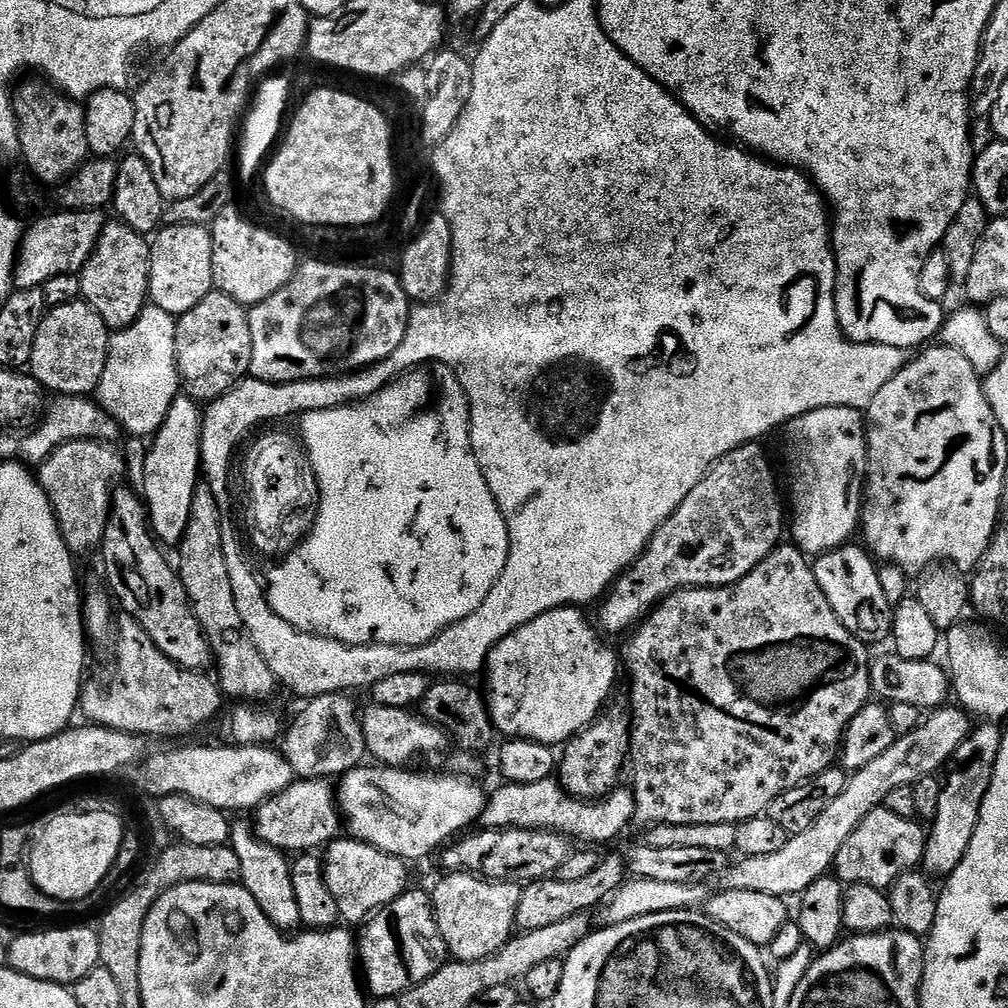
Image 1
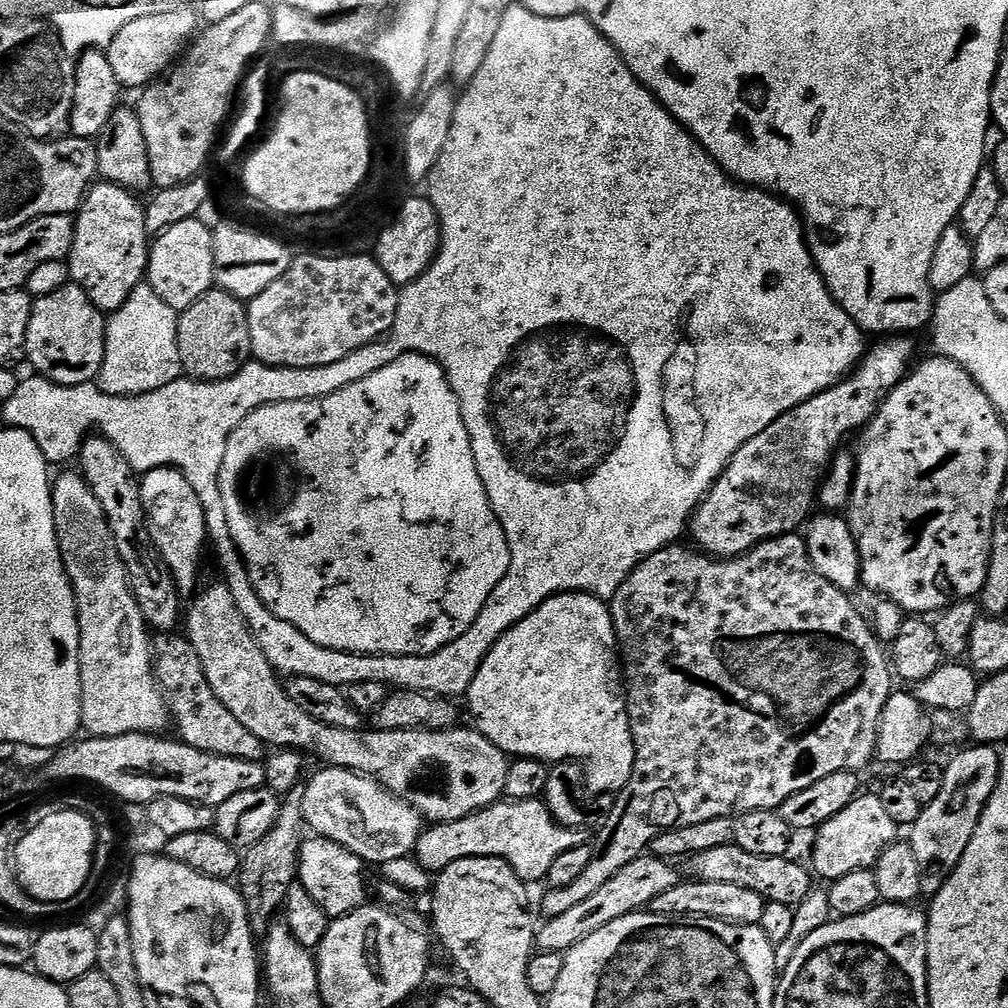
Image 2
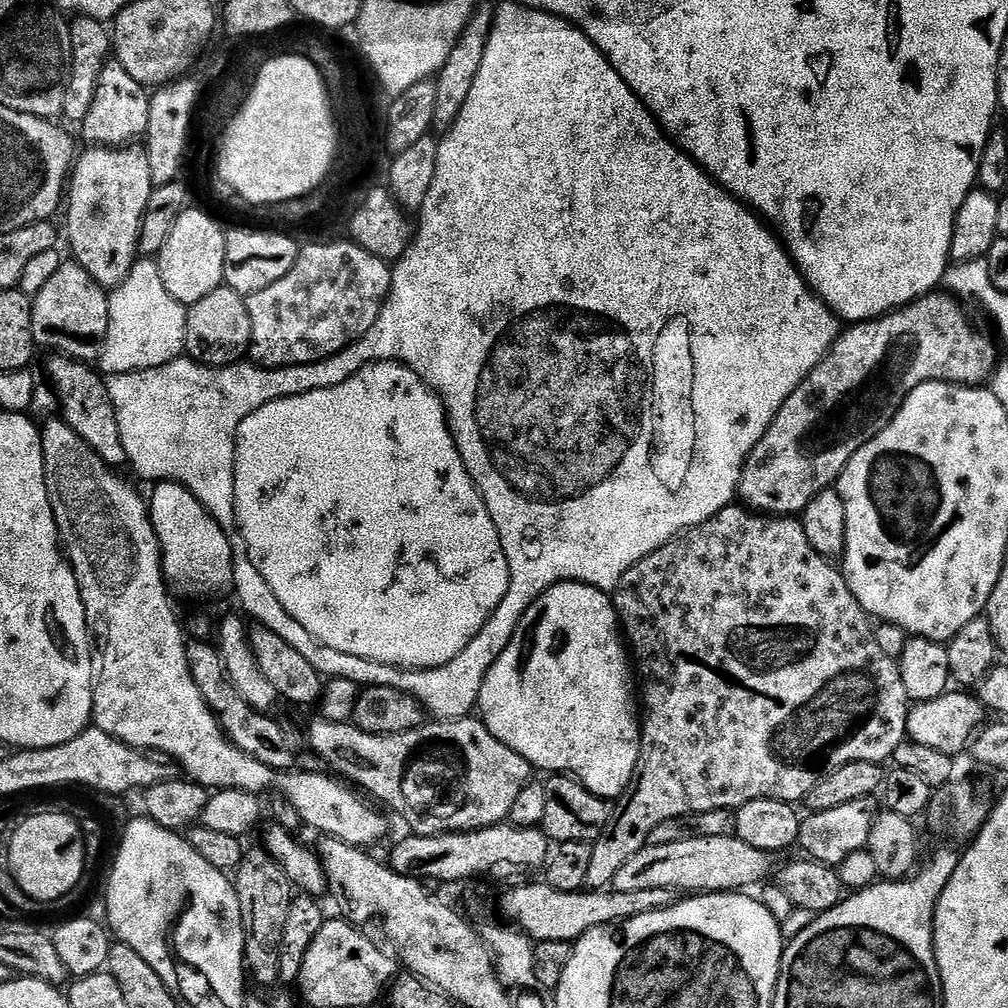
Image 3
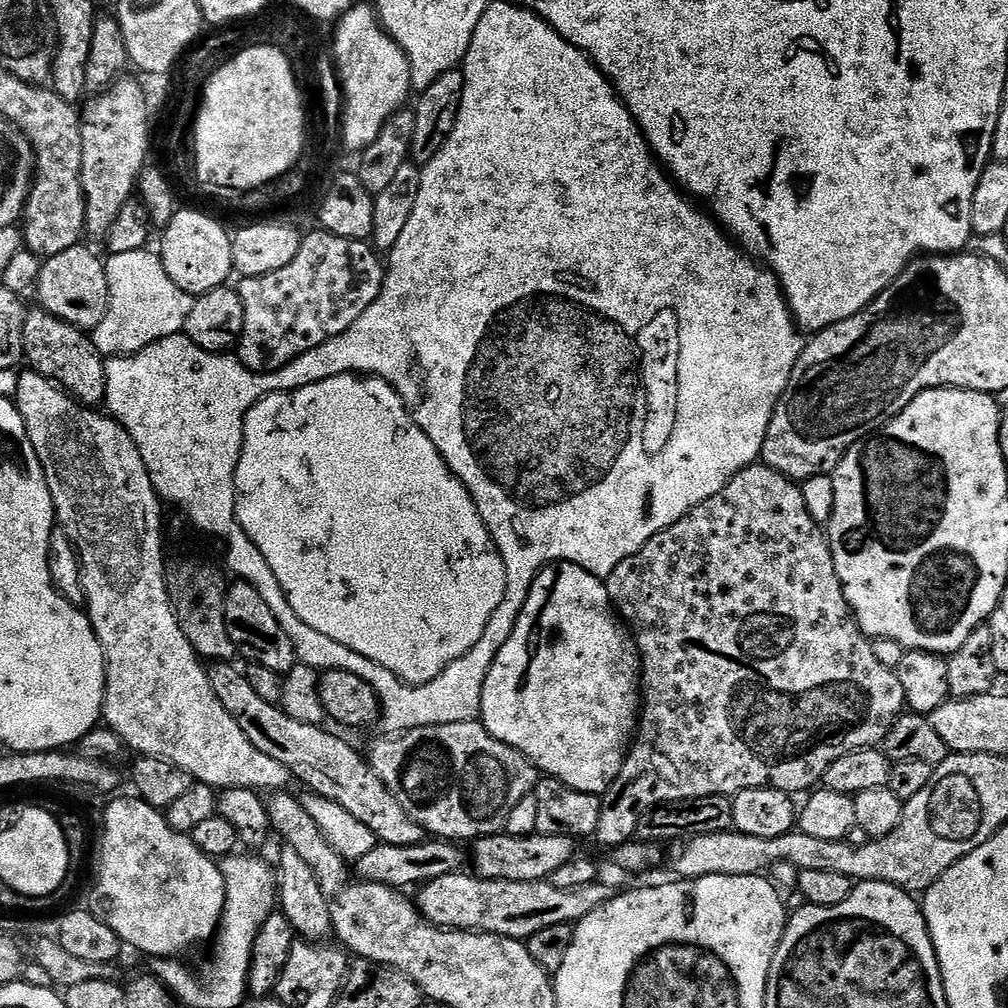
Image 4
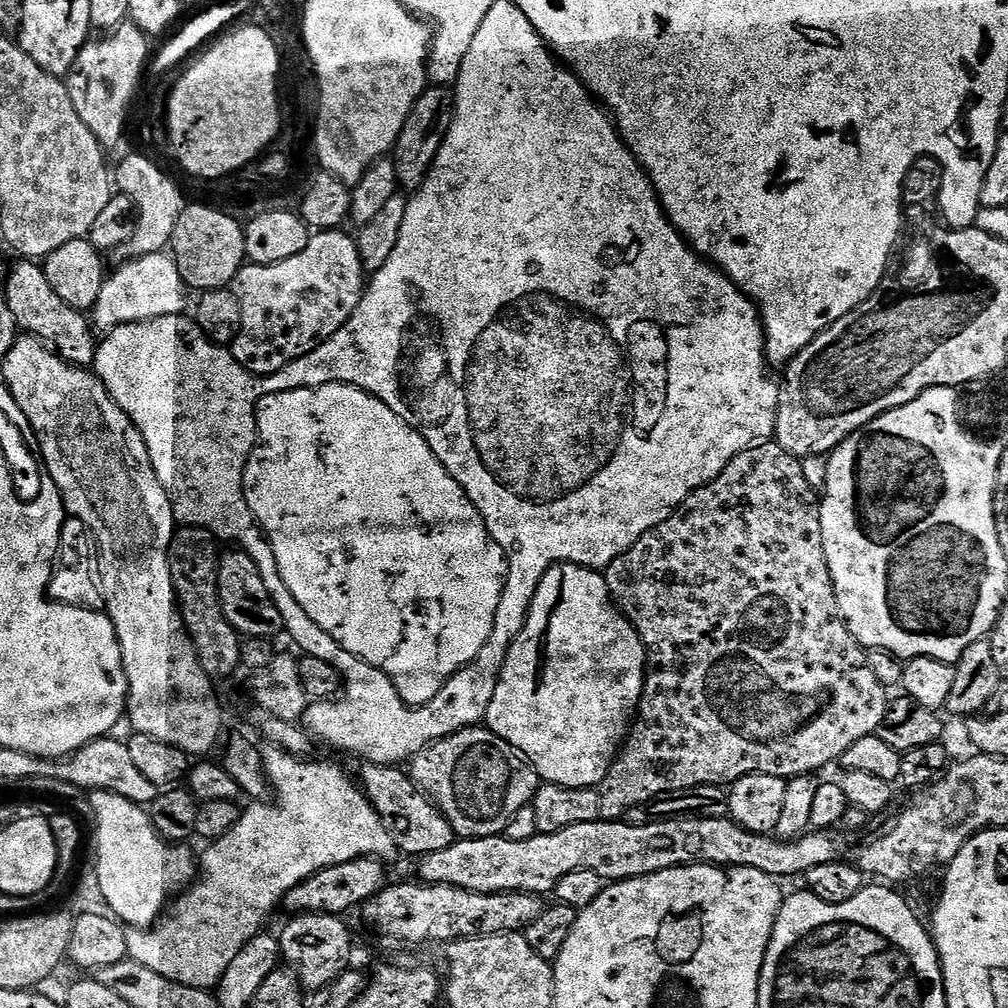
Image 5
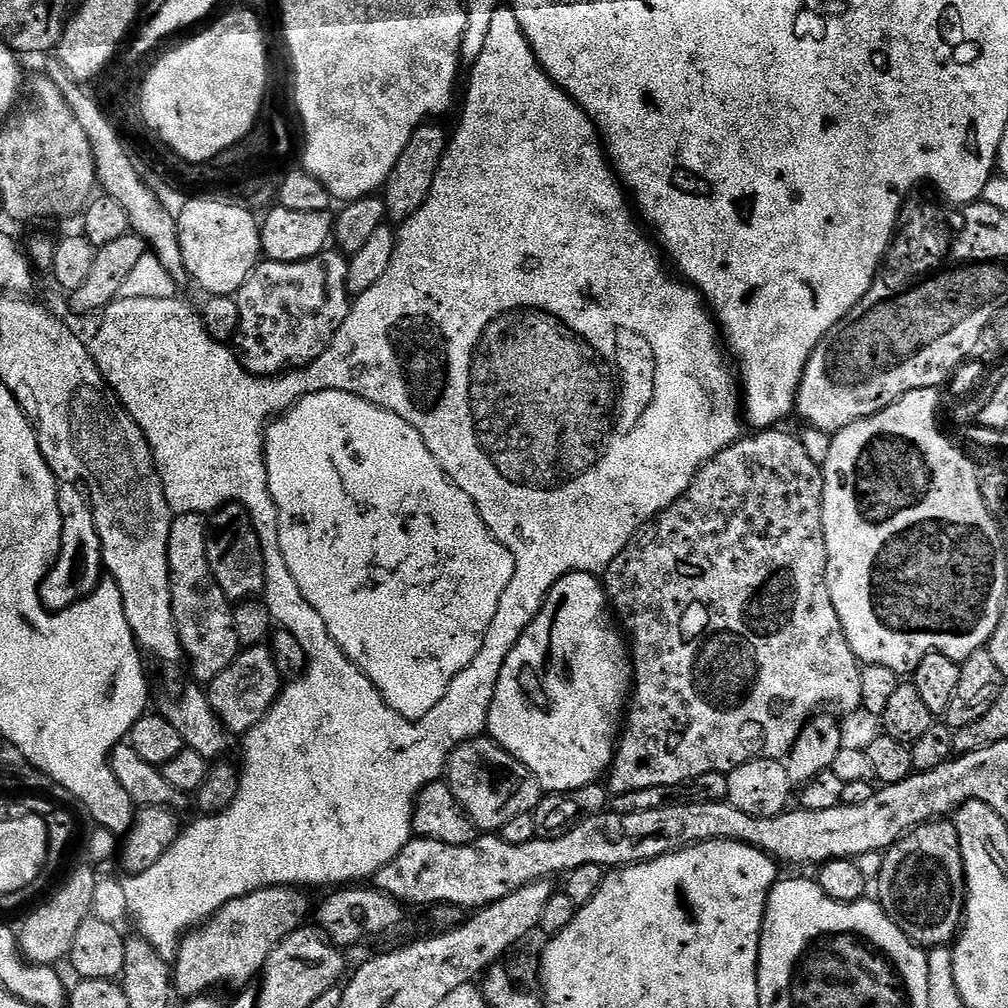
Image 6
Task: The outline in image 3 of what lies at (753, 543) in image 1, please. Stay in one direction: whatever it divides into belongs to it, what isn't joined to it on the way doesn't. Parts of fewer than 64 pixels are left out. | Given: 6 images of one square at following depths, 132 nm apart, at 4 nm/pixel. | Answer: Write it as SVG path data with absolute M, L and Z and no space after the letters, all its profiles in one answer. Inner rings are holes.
M937 290L931 292L929 296L918 298L913 304L907 304L905 308L899 308L896 312L888 312L884 316L879 316L876 320L861 320L845 327L841 331L840 337L832 344L832 349L824 355L824 361L802 381L798 390L794 390L794 394L790 394L790 398L786 398L782 410L778 410L774 422L766 430L762 442L758 442L758 446L754 446L754 450L748 455L748 461L744 463L744 473L740 475L739 499L749 509L760 514L789 518L802 514L806 510L806 506L810 506L810 502L819 492L833 487L839 481L842 470L850 462L854 453L862 446L866 446L866 442L870 442L870 438L874 438L879 432L886 430L886 426L890 426L890 422L894 418L894 414L898 414L902 402L906 402L906 398L914 390L918 390L918 386L922 386L926 382L938 382L939 380L947 384L967 384L969 386L980 386L991 381L998 363L997 345L994 340L994 345L992 345L992 340L988 336L976 336L976 328L968 321L968 316L964 313L963 307L965 308L965 305L955 295L944 290Z

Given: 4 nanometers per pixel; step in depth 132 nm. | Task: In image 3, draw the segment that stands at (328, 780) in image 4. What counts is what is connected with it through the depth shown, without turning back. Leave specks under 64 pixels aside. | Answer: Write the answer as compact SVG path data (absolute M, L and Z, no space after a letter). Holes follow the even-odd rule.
M211 643L208 644L188 644L188 665L198 690L202 690L202 698L206 698L233 746L266 766L277 770L283 769L286 733L275 719L271 720L271 715L254 710L240 697L238 690L234 690L234 686L228 681L228 675L224 673L219 651Z

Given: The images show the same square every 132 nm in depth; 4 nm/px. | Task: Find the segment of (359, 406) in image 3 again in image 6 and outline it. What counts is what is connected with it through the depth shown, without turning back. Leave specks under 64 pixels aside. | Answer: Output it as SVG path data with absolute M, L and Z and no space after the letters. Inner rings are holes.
M334 388L315 392L304 396L284 415L275 417L264 434L264 461L270 494L278 506L278 542L286 557L286 566L290 566L290 574L294 574L294 582L298 582L298 590L302 590L302 598L322 614L330 638L334 638L348 659L374 682L390 710L407 720L426 718L426 714L446 698L450 682L454 682L456 675L474 662L474 654L482 650L482 638L486 638L486 630L490 630L490 622L494 622L494 614L498 614L498 602L502 602L502 594L506 594L506 586L510 586L510 578L514 578L516 563L510 550L506 550L506 546L494 538L486 522L482 522L482 514L478 514L470 494L462 491L442 470L426 442L422 442L422 434L418 434L410 422L398 418L398 414L379 408L357 393L338 392Z

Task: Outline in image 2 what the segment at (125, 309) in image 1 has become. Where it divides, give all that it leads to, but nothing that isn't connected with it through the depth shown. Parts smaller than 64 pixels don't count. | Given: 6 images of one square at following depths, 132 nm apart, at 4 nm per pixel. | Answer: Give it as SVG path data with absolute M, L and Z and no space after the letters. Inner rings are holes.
M97 182L88 190L79 212L75 213L76 233L72 254L67 262L72 275L71 283L76 284L105 314L117 312L130 298L130 294L139 284L145 283L148 271L148 254L150 251L150 234L146 230L145 205L140 204L141 197L134 191L128 191L122 185L107 182Z

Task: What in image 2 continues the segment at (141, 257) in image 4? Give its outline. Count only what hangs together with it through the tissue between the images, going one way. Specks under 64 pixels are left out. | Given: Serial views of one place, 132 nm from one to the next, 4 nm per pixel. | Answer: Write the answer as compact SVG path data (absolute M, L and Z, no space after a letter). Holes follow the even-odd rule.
M139 284L119 310L107 317L106 354L98 377L100 388L115 396L141 396L181 379L179 321L178 313L166 306L149 284Z

